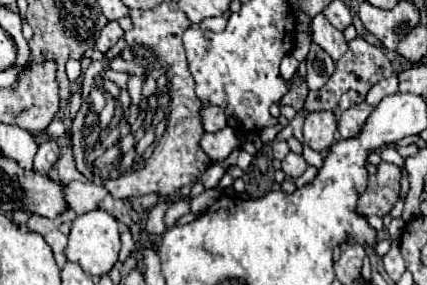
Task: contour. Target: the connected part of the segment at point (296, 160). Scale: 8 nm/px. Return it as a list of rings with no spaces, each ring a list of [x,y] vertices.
[[[290,151],[290,153],[282,159],[282,171],[284,171],[286,175],[290,175],[290,177],[302,175],[306,167],[308,167],[308,163],[306,163],[304,157],[298,155],[298,153],[292,153],[292,151]]]

